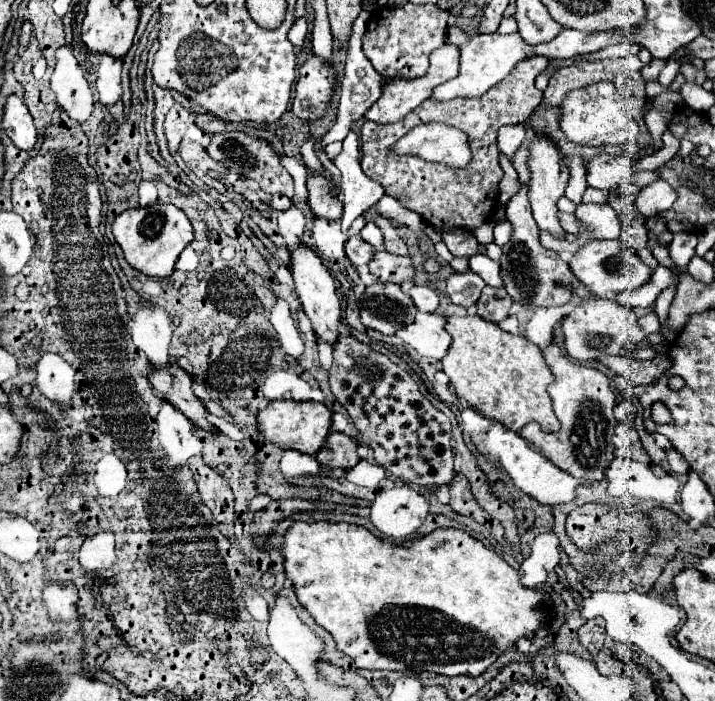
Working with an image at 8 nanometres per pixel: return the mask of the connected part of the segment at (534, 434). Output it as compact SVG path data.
M552 343L548 349L542 351L546 363L550 365L554 373L554 383L548 387L548 393L554 401L554 411L560 421L558 433L544 433L540 425L528 423L520 435L536 445L554 465L564 469L566 473L574 475L576 479L582 479L586 483L596 483L604 479L604 473L610 465L614 455L614 405L616 395L610 389L610 379L590 367L582 367L560 353L558 345Z

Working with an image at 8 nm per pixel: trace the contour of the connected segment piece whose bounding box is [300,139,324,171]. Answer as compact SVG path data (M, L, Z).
M306 139L306 141L302 143L300 155L302 155L304 163L306 163L310 169L316 169L316 171L318 171L318 169L324 169L322 163L318 161L318 157L316 157L316 151L314 151L314 139Z

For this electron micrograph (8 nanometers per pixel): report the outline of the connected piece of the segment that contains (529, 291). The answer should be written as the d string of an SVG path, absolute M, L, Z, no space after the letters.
M520 185L520 193L506 205L506 219L512 223L512 237L502 247L500 275L504 279L504 289L516 303L528 303L538 307L558 307L570 303L574 295L588 297L590 291L574 277L568 263L556 251L548 251L540 245L538 225L532 217L530 203L526 199L526 185Z

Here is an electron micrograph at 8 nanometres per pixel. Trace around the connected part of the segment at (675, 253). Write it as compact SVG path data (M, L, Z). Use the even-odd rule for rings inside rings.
M676 233L674 241L668 247L670 259L676 263L678 269L686 269L690 257L694 255L694 247L696 247L696 235L694 233Z

